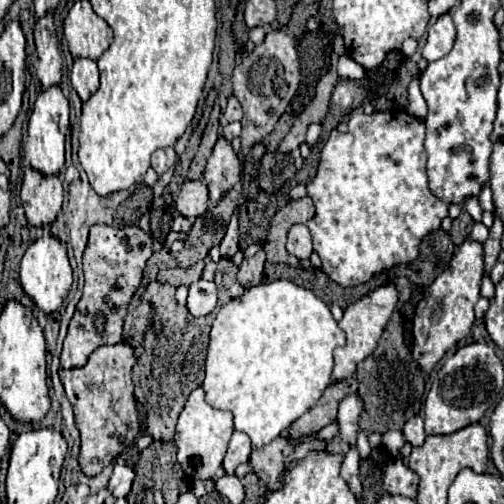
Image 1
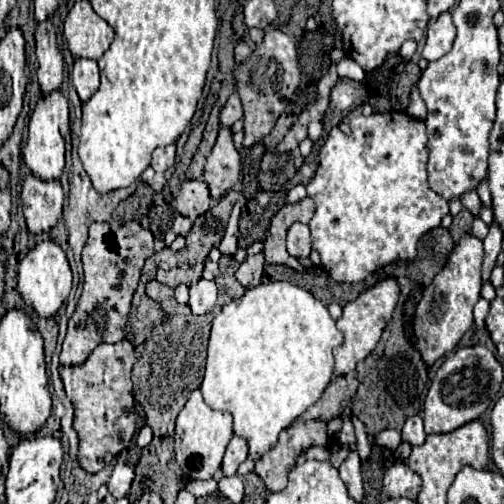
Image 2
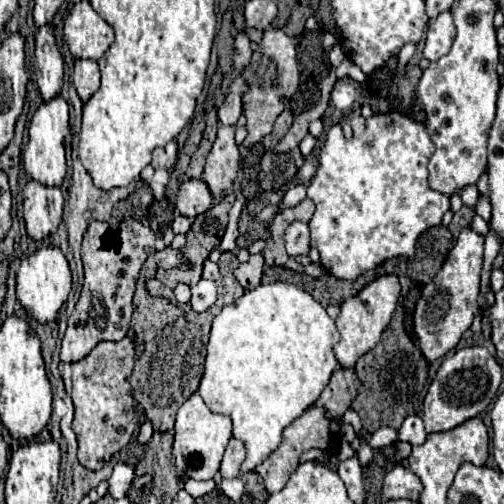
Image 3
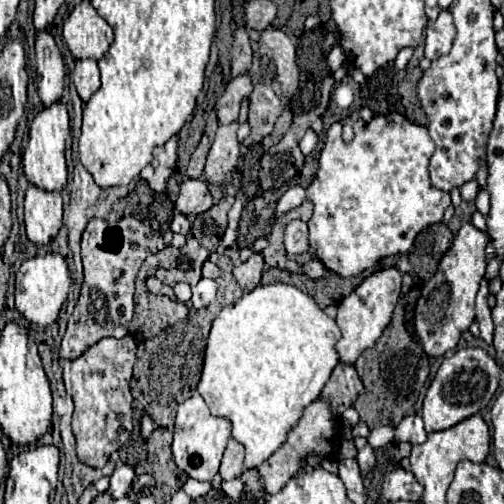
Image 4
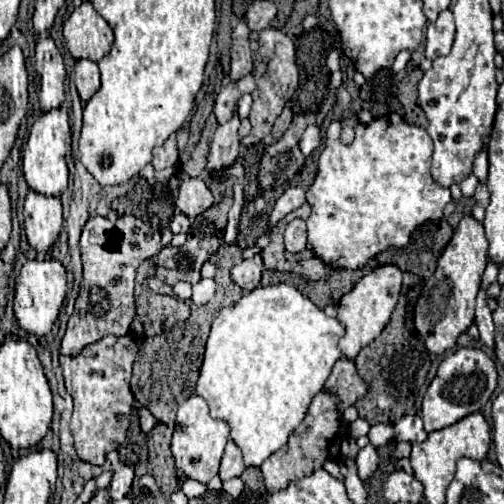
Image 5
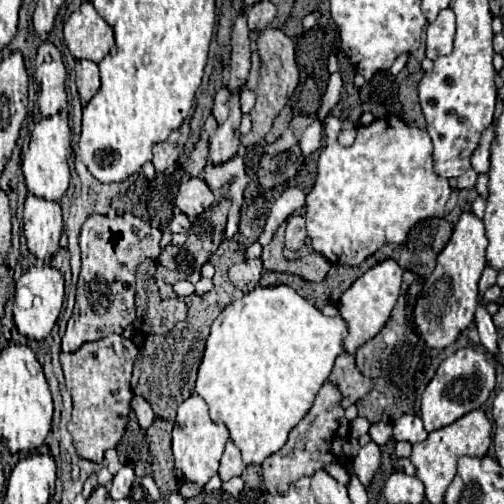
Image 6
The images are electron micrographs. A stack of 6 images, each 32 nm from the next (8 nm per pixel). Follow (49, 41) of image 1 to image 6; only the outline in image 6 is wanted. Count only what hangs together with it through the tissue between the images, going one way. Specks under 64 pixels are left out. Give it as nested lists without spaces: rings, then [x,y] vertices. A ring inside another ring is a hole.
[[[44,42],[36,54],[36,80],[40,84],[38,108],[42,116],[54,116],[68,104],[66,100],[66,68],[54,44]]]

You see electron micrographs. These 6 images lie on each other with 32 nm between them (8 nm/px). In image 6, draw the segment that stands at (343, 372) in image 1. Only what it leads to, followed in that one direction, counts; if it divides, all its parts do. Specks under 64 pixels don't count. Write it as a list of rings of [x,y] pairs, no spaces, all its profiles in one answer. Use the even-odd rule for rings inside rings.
[[[388,258],[388,260],[382,260],[378,262],[376,266],[372,266],[370,270],[366,270],[360,278],[356,278],[352,282],[352,286],[342,294],[340,298],[340,304],[338,304],[338,310],[340,314],[348,320],[348,326],[350,326],[350,332],[348,336],[344,338],[344,350],[354,354],[356,348],[360,344],[364,344],[366,340],[374,338],[382,326],[388,322],[390,318],[390,312],[398,300],[398,294],[400,294],[400,284],[402,284],[402,268],[398,266],[396,260]]]

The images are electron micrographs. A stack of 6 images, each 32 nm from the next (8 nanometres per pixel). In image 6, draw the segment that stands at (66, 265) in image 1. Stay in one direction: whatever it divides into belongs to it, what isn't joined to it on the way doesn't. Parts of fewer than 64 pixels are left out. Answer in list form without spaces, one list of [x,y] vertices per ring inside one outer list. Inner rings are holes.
[[[50,264],[26,268],[20,280],[16,282],[16,296],[12,308],[16,330],[30,340],[38,340],[38,342],[44,340],[58,320],[62,302],[64,302],[64,278],[56,268],[52,268]]]

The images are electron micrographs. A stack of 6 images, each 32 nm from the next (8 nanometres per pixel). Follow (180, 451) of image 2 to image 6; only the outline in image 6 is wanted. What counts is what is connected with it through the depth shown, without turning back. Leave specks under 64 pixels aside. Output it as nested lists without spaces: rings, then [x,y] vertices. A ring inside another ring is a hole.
[[[192,394],[188,400],[180,404],[174,430],[172,430],[172,450],[174,450],[176,470],[182,472],[184,480],[204,486],[218,472],[218,462],[226,442],[228,442],[228,428],[214,424],[210,420],[208,406],[198,394]]]

